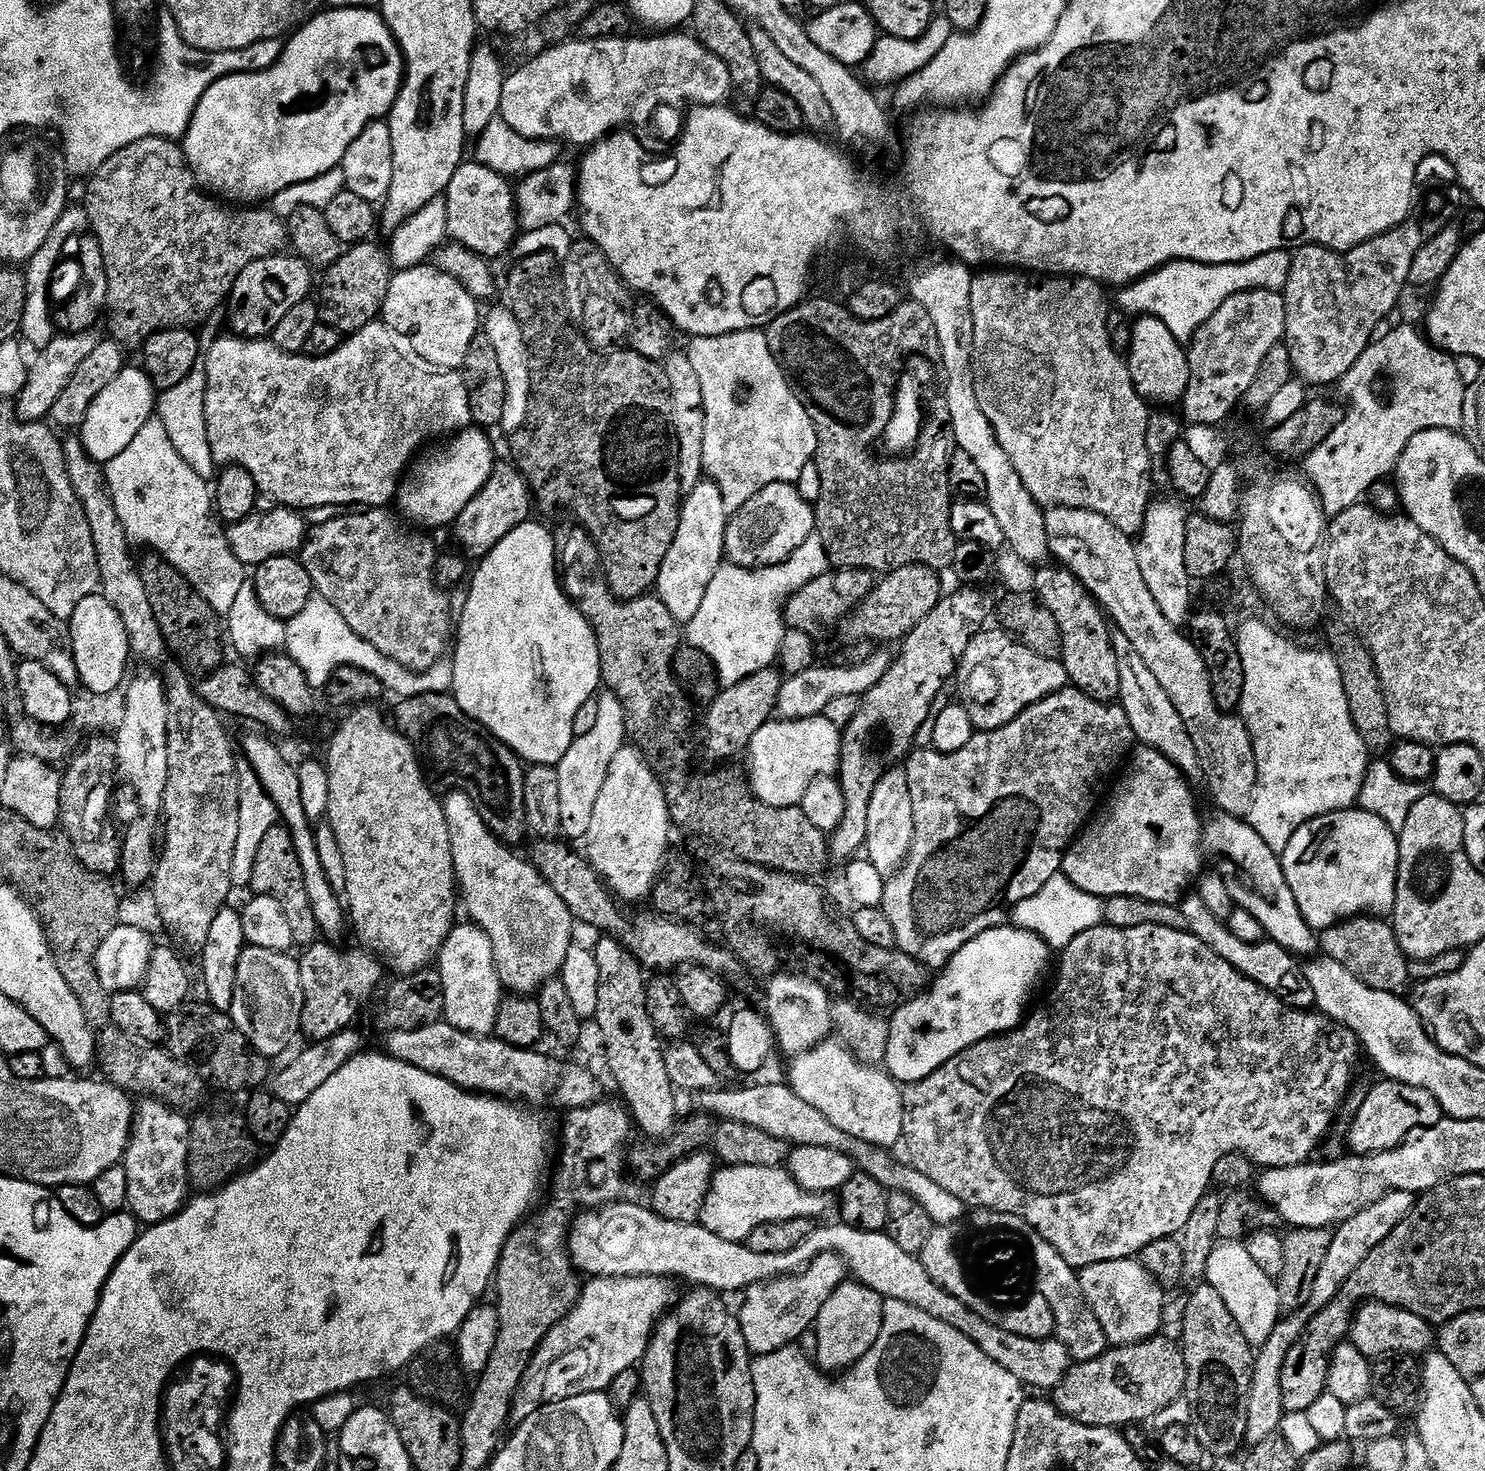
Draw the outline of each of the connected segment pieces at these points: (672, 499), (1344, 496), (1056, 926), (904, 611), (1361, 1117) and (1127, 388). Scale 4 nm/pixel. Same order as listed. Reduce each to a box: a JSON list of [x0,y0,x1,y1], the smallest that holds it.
[[508,254,682,599],[1302,324,1466,518],[1011,874,1104,950],[846,564,942,641],[1348,1078,1442,1156],[970,270,1154,537]]

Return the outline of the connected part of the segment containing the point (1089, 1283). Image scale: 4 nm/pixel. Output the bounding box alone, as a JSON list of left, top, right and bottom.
[1079,1259,1165,1345]

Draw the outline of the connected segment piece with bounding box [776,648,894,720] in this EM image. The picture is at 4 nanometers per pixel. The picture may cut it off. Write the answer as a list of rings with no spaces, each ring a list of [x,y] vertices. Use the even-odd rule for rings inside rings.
[[[884,648],[877,649],[869,661],[862,662],[858,667],[842,667],[837,664],[822,666],[815,664],[810,670],[804,670],[801,674],[788,676],[779,691],[777,715],[784,720],[801,720],[823,715],[824,710],[830,702],[837,698],[854,697],[863,695],[873,689],[882,680],[886,670],[892,665],[893,655],[884,651]]]

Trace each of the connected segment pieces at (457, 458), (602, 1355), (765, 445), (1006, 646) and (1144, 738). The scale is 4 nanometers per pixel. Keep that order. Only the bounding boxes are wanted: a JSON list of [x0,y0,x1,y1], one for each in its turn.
[[395,426,498,530],[512,1276,674,1422],[686,330,816,514],[954,630,1070,732],[1112,630,1204,782]]

